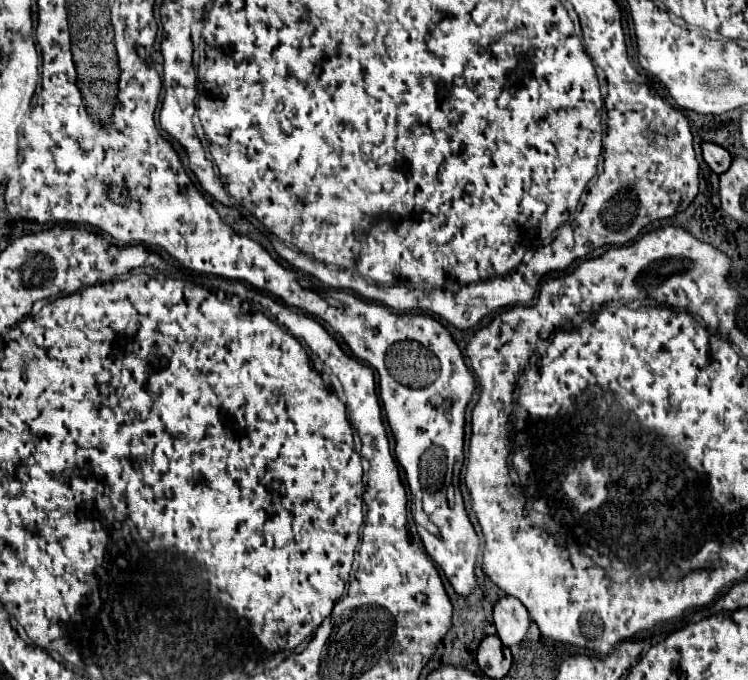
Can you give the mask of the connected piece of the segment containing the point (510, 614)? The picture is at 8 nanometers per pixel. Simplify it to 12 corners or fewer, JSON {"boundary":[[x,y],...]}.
{"boundary":[[503,595],[493,621],[503,645],[525,639],[531,619],[521,601]]}

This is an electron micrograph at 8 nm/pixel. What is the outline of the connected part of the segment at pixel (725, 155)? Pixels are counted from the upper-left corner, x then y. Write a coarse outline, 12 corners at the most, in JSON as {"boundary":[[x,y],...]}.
{"boundary":[[703,141],[705,163],[717,175],[731,165],[729,151],[721,145]]}

